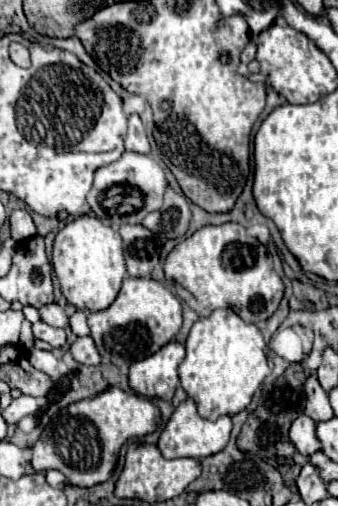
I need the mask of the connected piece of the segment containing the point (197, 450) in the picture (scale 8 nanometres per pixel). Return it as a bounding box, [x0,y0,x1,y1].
[157,399,231,459]

